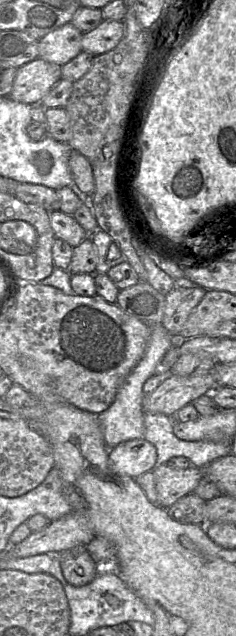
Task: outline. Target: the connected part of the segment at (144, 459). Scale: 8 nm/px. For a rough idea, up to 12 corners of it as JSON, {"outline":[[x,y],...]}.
{"outline":[[145,438],[109,449],[109,467],[136,478],[156,467]]}

